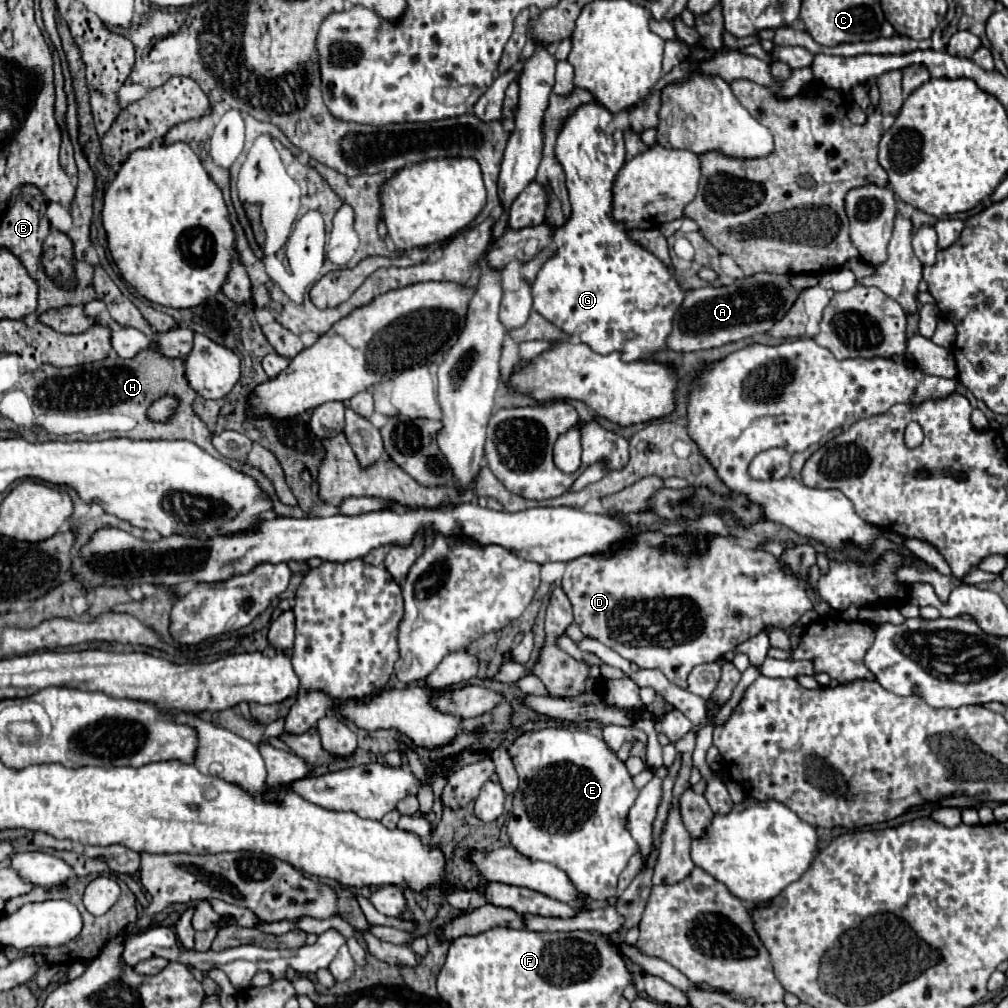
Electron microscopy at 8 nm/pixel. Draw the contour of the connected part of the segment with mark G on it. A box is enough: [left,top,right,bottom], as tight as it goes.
[532,103,686,361]

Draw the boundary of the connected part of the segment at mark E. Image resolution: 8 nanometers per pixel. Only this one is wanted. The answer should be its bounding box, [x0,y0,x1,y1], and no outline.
[510,729,638,899]

